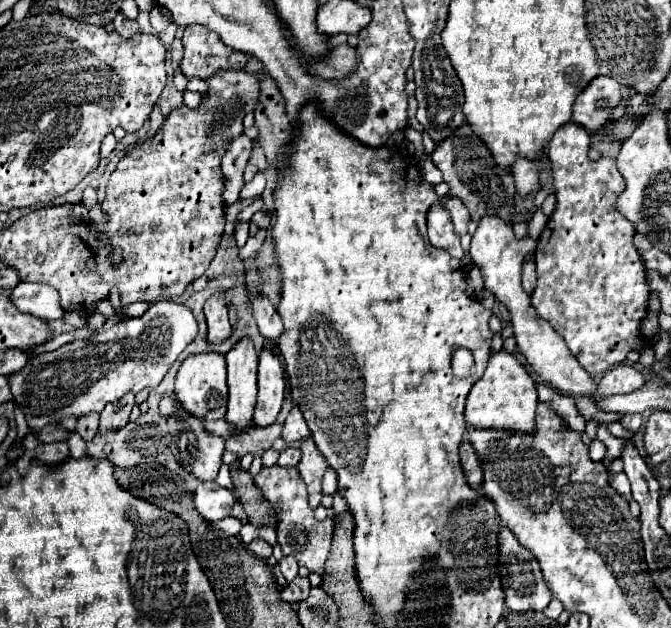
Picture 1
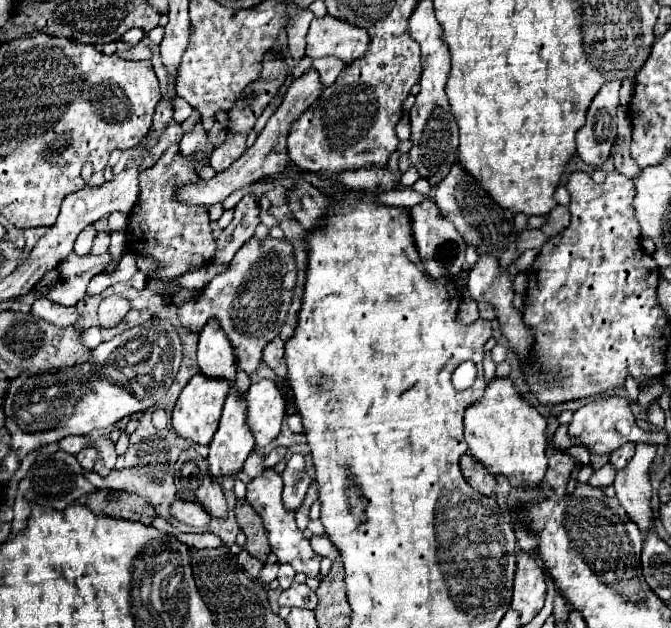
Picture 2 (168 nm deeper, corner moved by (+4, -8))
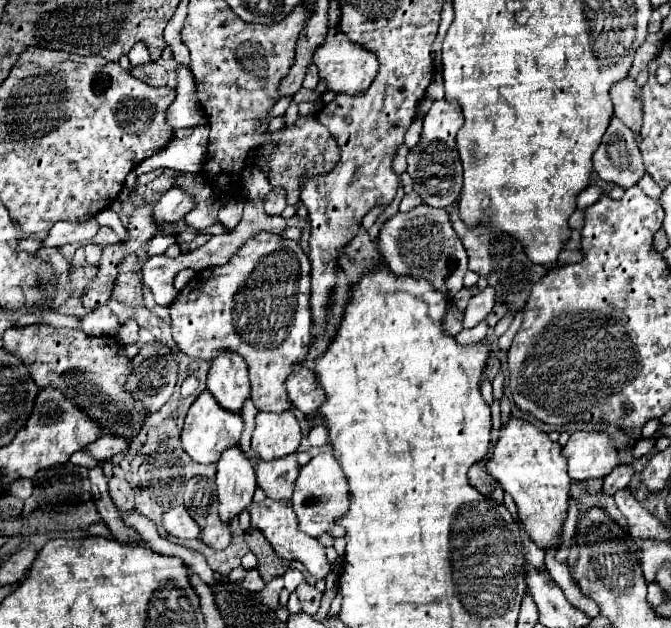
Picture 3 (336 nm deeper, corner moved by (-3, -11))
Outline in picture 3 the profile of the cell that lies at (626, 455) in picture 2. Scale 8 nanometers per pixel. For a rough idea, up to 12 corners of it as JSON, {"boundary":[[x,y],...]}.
{"boundary":[[618,465],[604,477],[602,491],[614,495],[628,487],[634,469]]}

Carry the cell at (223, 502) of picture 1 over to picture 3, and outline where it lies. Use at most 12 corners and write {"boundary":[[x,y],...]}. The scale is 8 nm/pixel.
{"boundary":[[186,507],[166,511],[162,525],[178,539],[198,539],[200,527]]}

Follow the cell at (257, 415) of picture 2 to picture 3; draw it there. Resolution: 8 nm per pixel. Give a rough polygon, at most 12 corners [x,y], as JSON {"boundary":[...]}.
{"boundary":[[294,413],[256,417],[252,451],[260,461],[296,453]]}

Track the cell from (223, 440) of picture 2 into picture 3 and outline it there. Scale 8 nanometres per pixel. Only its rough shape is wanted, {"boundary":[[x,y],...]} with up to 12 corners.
{"boundary":[[240,447],[218,461],[220,519],[230,523],[250,507],[256,475]]}

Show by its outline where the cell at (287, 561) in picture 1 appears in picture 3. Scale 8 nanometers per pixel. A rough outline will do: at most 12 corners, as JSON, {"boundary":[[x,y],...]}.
{"boundary":[[298,569],[284,573],[284,585],[292,593],[304,581]]}

